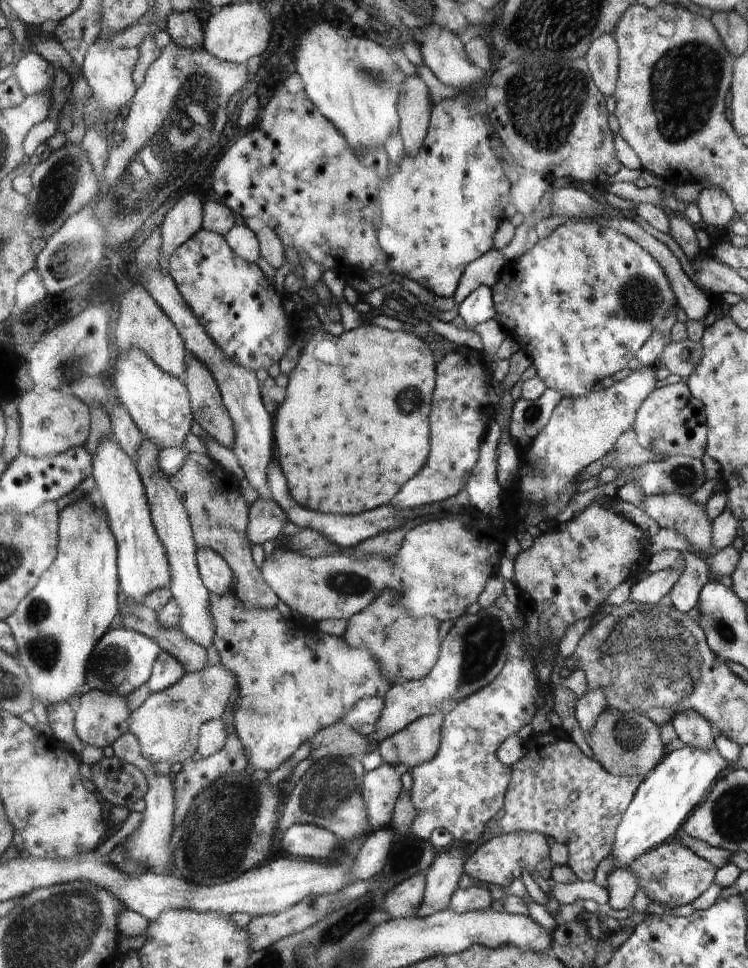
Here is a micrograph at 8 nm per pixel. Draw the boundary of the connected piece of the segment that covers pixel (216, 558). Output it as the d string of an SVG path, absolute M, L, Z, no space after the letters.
M197 547L197 567L210 593L225 595L234 591L234 573L228 561L213 548Z

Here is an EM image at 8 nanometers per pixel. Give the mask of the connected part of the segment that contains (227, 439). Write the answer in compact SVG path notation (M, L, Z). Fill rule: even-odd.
M188 356L183 379L192 400L193 420L209 438L232 449L235 441L233 422L212 373L204 363Z

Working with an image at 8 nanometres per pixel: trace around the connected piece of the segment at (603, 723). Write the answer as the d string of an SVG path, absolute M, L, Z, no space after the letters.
M604 709L594 726L583 734L581 742L592 758L616 776L648 776L665 756L665 744L660 739L662 726L639 712Z

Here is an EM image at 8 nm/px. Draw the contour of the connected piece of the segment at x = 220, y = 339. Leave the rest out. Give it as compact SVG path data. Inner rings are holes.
M202 228L171 254L168 272L206 332L213 337L230 360L256 372L258 368L270 368L272 364L280 362L280 358L286 354L290 346L290 324L282 308L280 296L274 292L274 286L262 274L258 263L244 261L221 234Z

